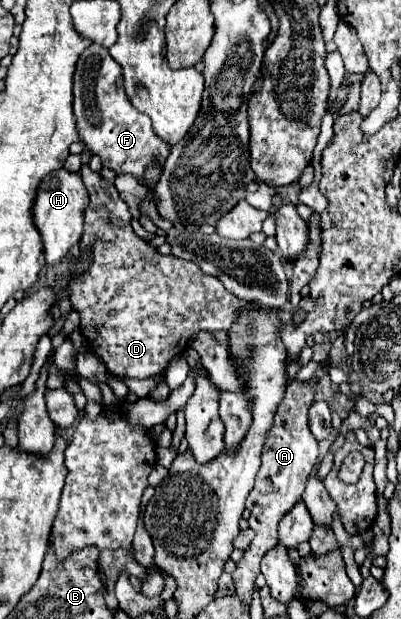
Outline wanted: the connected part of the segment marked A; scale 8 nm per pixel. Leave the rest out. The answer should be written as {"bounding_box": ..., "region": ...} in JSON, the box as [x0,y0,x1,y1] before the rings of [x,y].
{"bounding_box":[232,381,318,603],"region":[[[292,381],[286,387],[286,395],[276,411],[274,427],[268,431],[268,437],[262,449],[262,465],[256,475],[254,489],[250,491],[246,499],[246,509],[250,511],[248,523],[256,535],[250,547],[244,551],[242,559],[236,563],[236,569],[232,575],[234,585],[236,585],[236,595],[242,595],[244,603],[250,603],[250,597],[256,585],[256,575],[260,573],[262,557],[278,543],[280,519],[300,501],[306,479],[310,477],[314,463],[318,459],[318,441],[308,429],[308,409],[314,403],[314,395],[316,395],[314,381]]]}

